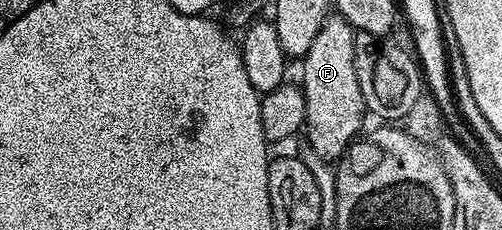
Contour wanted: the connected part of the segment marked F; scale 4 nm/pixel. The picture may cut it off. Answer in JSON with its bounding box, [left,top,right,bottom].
[301,18,365,160]

